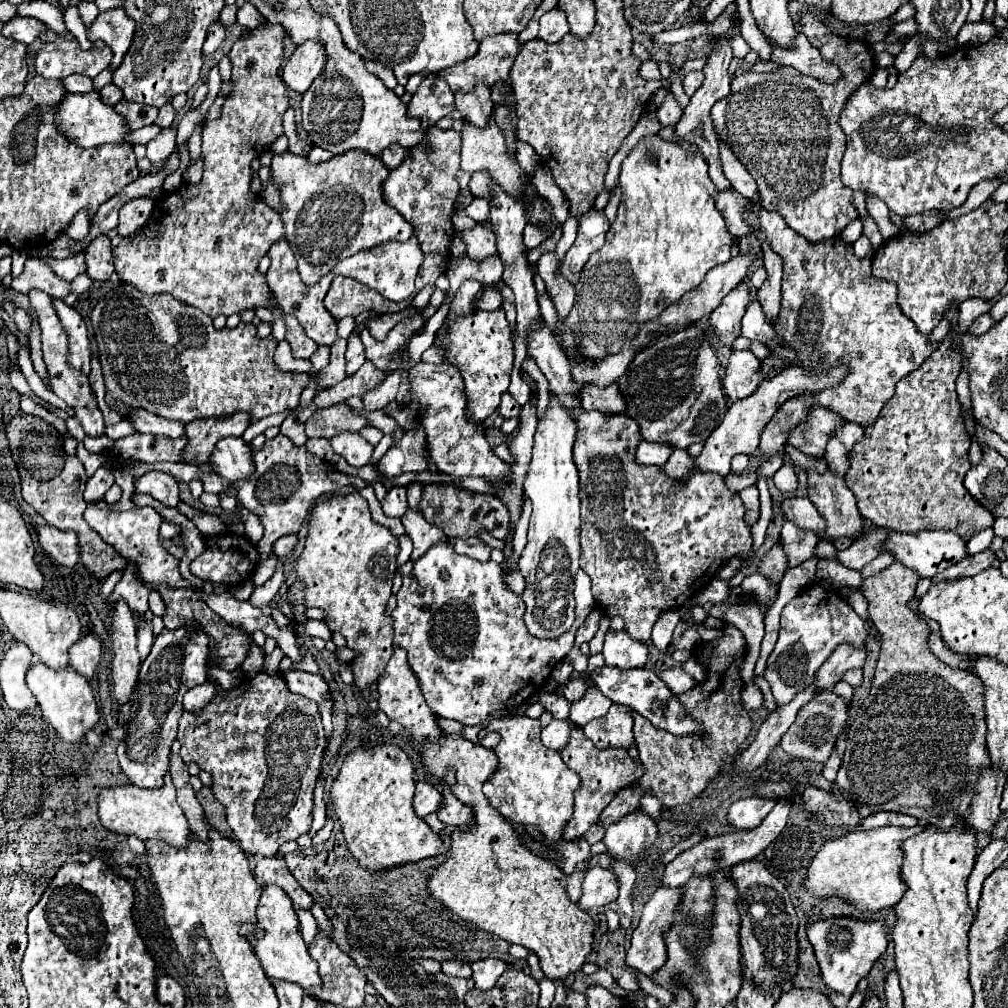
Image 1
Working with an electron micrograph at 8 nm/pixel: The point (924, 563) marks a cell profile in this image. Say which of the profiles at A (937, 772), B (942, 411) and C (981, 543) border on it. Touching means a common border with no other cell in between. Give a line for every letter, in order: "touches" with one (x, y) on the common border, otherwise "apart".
A: touches (908, 568)
B: touches (929, 530)
C: touches (965, 549)

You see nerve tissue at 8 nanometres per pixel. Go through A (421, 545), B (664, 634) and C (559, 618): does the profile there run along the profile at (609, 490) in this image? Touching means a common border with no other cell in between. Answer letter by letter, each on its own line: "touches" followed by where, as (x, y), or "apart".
A: apart
B: touches (658, 619)
C: touches (576, 468)

